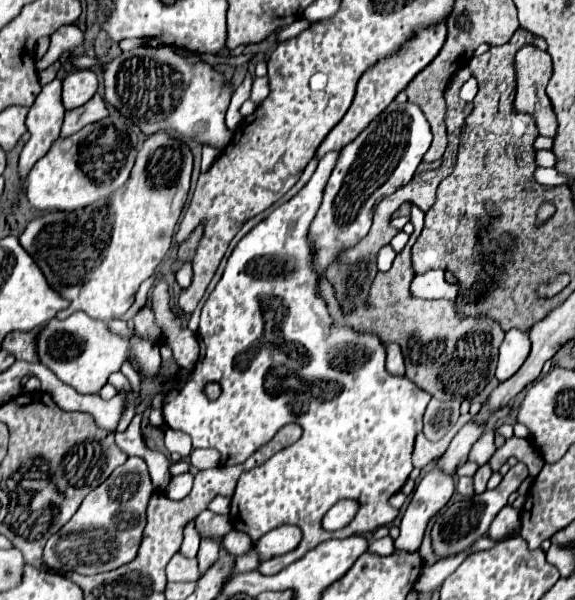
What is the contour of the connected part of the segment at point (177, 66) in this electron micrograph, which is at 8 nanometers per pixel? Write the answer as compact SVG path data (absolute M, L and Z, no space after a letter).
M139 46L105 66L105 102L135 122L147 136L159 130L175 130L181 136L221 150L233 136L225 124L231 92L229 82L209 64L187 64L169 46Z

